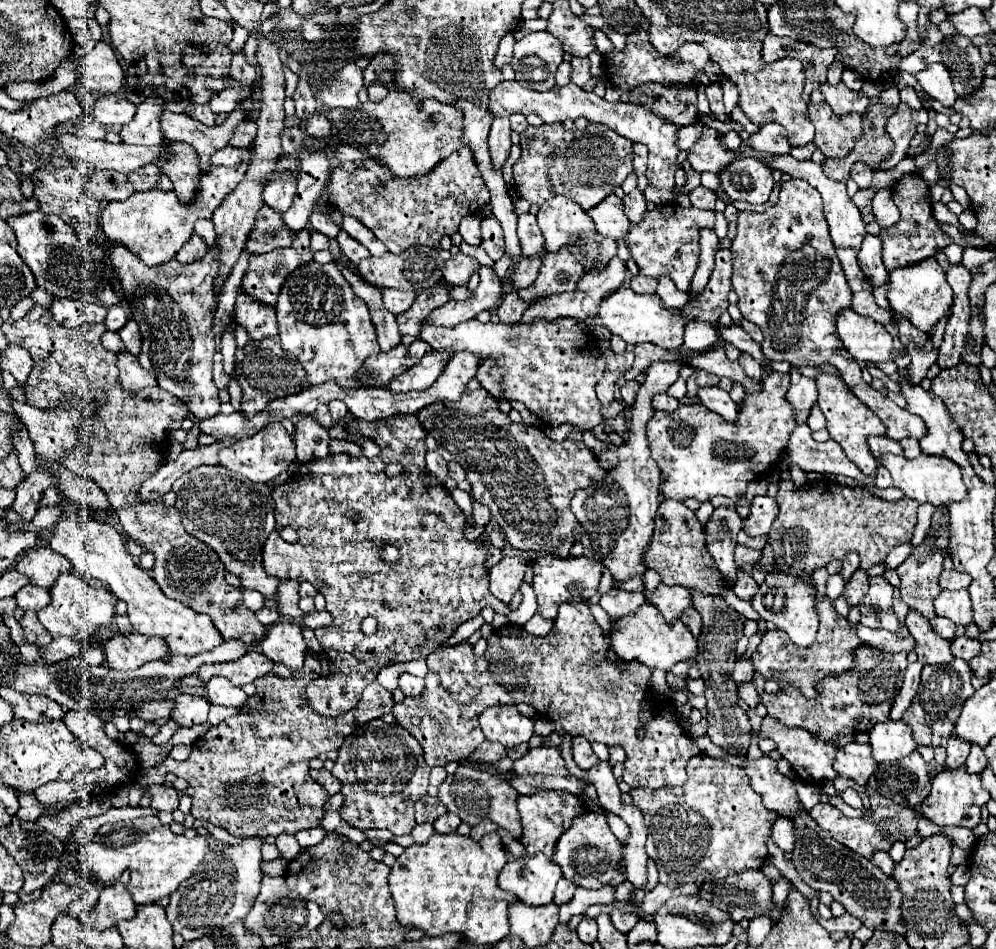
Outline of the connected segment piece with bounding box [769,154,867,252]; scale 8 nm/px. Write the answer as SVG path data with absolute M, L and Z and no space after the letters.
M775 156L775 158L769 158L769 166L775 168L775 170L781 170L783 174L789 174L791 178L801 178L801 180L807 180L821 196L823 196L823 204L825 204L825 218L829 222L829 230L831 230L831 240L835 244L835 248L853 248L855 252L861 250L861 242L867 234L867 224L863 222L863 216L859 212L859 208L851 202L851 198L847 196L847 190L845 190L845 182L835 182L831 178L827 178L821 170L819 164L807 160L807 162L799 162L795 160L793 156Z

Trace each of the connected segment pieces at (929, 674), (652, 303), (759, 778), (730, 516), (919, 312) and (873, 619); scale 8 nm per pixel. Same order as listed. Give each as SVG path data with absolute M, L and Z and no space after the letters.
M955 658L953 662L949 664L941 664L941 666L923 666L923 672L921 672L921 686L917 690L917 696L913 696L913 702L911 706L905 710L903 714L903 722L907 726L911 726L913 730L913 738L917 742L917 746L931 746L931 740L929 740L929 726L935 722L935 720L949 720L949 722L955 722L965 700L969 696L973 696L975 688L971 684L971 668L965 660L959 660Z
M619 288L613 294L609 294L601 302L601 310L597 318L593 318L593 324L601 324L611 330L611 334L621 336L629 346L635 346L639 342L653 342L667 350L677 350L683 344L683 320L681 310L677 308L665 308L657 294L653 296L639 296L631 288Z
M771 756L761 758L747 758L747 764L743 766L745 774L749 774L749 782L755 792L763 796L765 808L777 812L779 816L795 816L799 812L799 796L795 790L795 784L779 774L777 762Z
M715 508L709 522L703 526L707 550L713 556L723 578L729 582L729 586L733 586L737 580L737 566L733 560L733 552L741 528L743 528L743 520L731 508Z
M927 258L909 268L899 268L899 270L889 272L889 282L891 282L891 290L887 292L887 298L889 298L891 308L895 312L901 312L919 330L927 334L933 334L939 320L947 316L953 308L953 290L947 284L945 272L935 258Z
M883 576L871 578L869 592L861 600L859 610L863 626L899 632L899 620L893 612L893 586Z

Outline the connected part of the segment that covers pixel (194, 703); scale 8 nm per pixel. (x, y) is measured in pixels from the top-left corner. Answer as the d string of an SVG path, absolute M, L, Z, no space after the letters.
M181 694L179 698L175 698L175 708L173 708L171 720L175 720L179 724L179 728L191 728L191 726L207 722L207 714L209 714L207 698Z

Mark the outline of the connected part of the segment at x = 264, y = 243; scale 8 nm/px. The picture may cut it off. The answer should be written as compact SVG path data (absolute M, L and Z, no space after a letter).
M263 206L259 210L257 222L247 240L247 250L251 254L263 254L263 252L271 252L275 248L287 248L289 244L293 244L293 236L297 236L297 232L289 232L281 216L283 214L271 206Z

